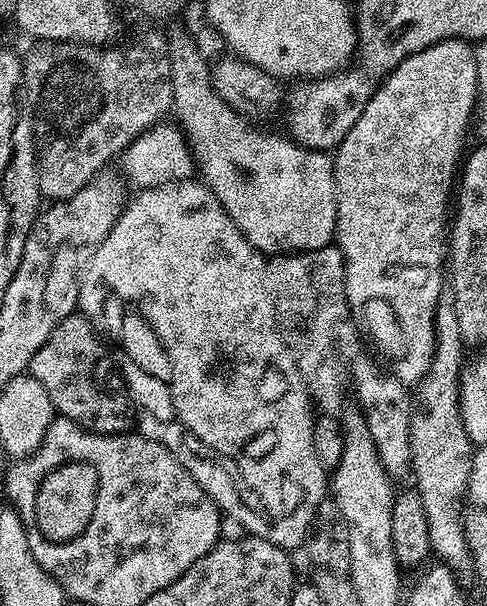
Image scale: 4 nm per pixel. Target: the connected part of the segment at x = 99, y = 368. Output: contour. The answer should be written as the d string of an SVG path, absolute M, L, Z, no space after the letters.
M79 313L67 315L54 333L50 333L46 345L34 353L30 375L49 393L57 416L74 421L96 435L123 435L133 430L134 404L128 394L125 376L120 376L103 342L105 340L88 318Z

